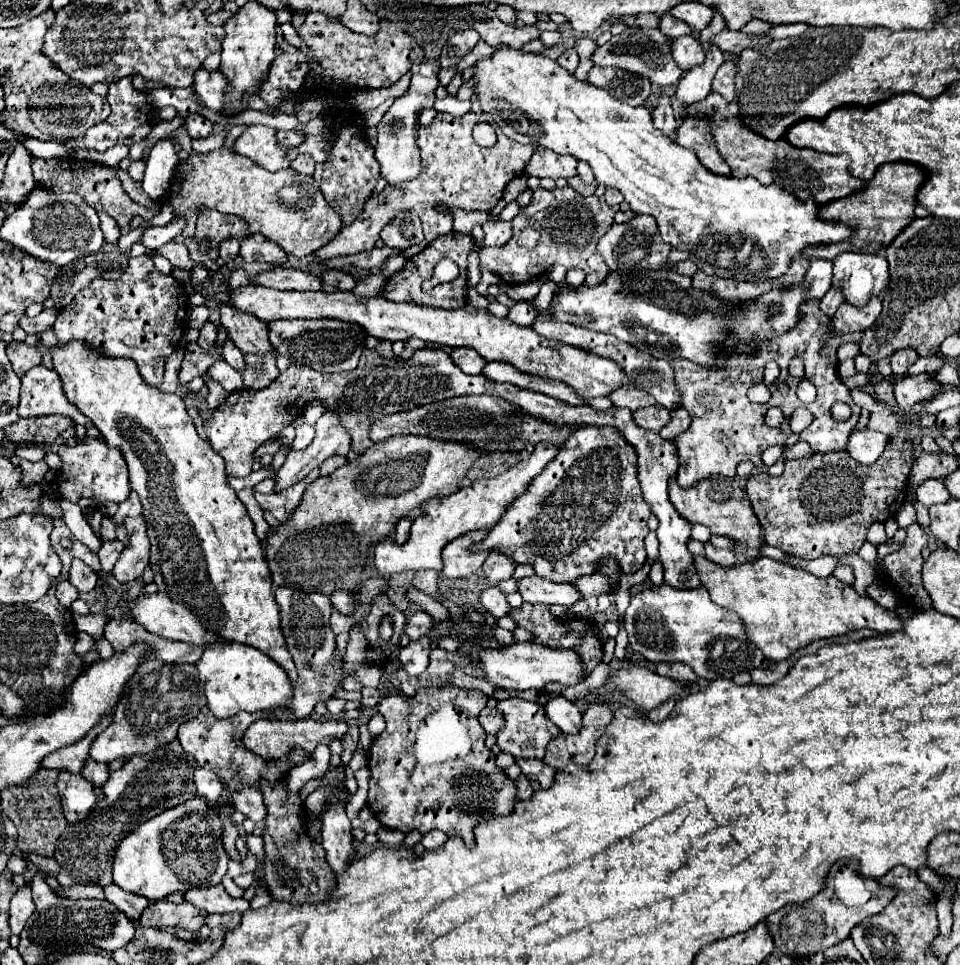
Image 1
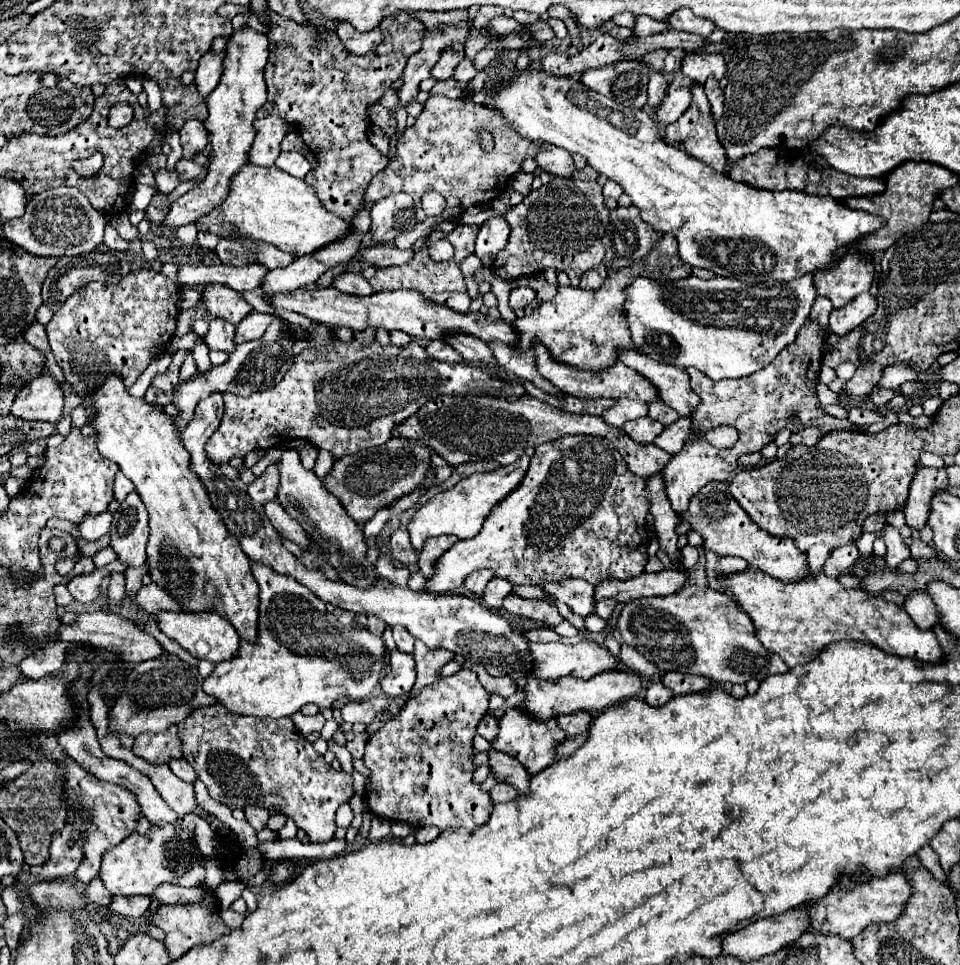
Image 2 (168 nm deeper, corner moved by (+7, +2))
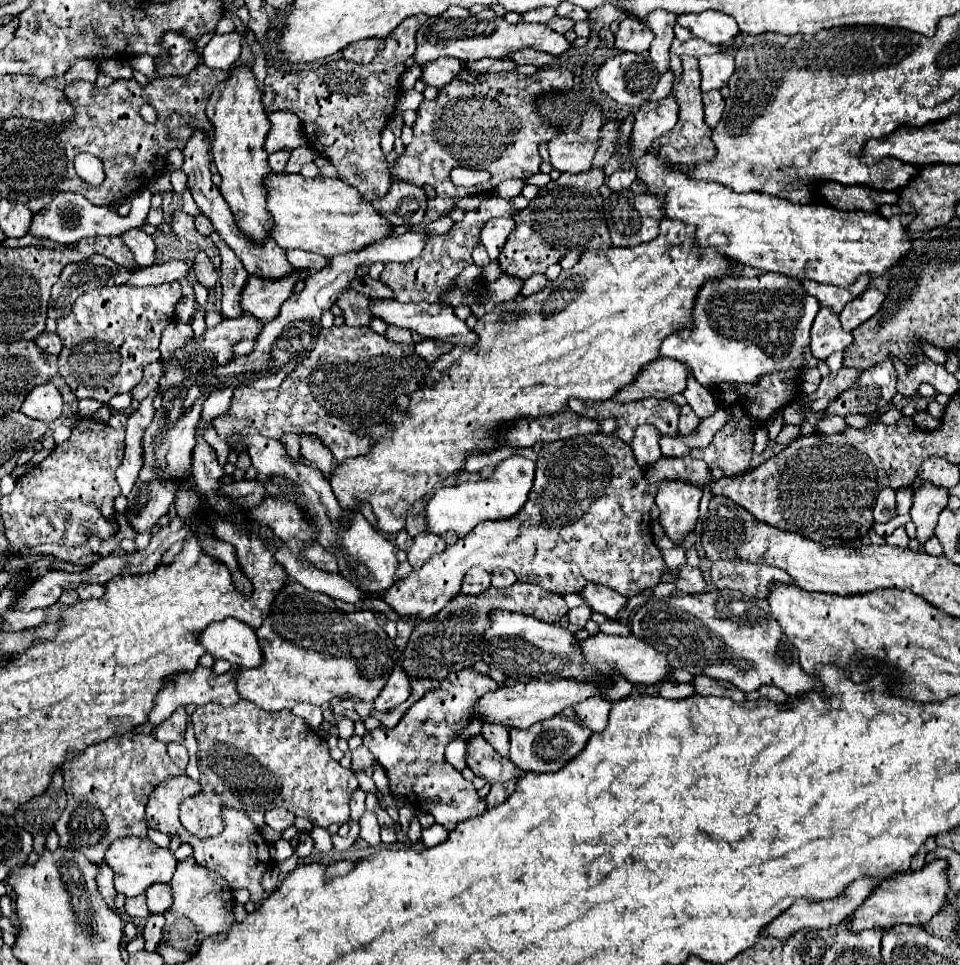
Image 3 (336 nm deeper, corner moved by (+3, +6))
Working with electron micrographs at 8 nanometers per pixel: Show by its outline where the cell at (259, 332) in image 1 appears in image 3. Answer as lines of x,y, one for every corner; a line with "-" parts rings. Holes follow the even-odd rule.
198,252
194,256
194,274
196,274
196,280
208,290
208,292
214,292
216,290
216,282
218,282
218,274
216,274
216,268
214,264
210,262
210,258
204,254
204,252

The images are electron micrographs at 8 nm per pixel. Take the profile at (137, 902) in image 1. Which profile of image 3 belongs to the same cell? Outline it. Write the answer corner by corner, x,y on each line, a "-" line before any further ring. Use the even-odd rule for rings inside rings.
136,896
136,898
126,898
126,906
124,910
128,912
128,916
132,918
148,918
148,906
146,906
146,896

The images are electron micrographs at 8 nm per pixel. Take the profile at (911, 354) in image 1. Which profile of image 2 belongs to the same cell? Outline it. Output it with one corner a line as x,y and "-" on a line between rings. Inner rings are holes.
864,364
856,370
856,374
852,376
852,380
848,380
842,388
844,396
864,396
872,390
872,386
876,384
876,380
880,380
884,366
880,364

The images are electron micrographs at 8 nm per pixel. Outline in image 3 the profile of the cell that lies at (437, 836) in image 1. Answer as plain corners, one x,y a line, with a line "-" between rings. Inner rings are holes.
432,824
430,828
422,830
422,842
424,842
424,846
428,846
428,848
444,842
446,838
448,838
448,830
446,830
444,826
440,826
440,824

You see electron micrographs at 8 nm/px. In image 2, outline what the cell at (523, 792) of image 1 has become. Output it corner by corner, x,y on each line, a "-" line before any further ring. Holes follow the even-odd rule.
496,784
492,790
490,790
490,798
494,800
494,802
510,802
510,800
514,800
518,794
516,792
512,792
510,788
508,788
508,784

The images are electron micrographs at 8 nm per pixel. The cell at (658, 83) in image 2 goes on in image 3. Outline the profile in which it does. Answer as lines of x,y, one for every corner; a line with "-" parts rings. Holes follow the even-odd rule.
656,10
656,12
648,14
642,20
654,32
654,40
652,40
652,46
650,46
650,58
654,60
654,64
656,64
660,76
662,76
670,68
668,50
670,50
670,42
674,38
672,28
676,24
676,14
670,14
670,12
664,12
664,10

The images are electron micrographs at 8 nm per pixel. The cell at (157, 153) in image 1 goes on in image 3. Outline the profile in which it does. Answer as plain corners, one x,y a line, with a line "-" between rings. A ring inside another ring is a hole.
148,188
138,191
131,197
130,216
120,216
112,206
94,206
78,192
58,192
58,196
54,196
46,208
32,216
28,234
64,244
76,244
92,236
120,236
122,232
130,228
140,228
144,224
144,218
150,210
150,196
152,192

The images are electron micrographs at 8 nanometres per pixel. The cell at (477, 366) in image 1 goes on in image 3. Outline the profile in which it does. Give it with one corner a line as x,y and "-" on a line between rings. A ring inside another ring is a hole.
422,340
420,344
416,344
416,354
420,354
428,364
436,362
442,354
450,352
454,346
440,342
440,340

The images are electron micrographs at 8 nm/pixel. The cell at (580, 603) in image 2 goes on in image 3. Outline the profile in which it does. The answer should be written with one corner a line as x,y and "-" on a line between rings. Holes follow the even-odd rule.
586,584
584,592
580,592
584,602
588,604
590,610
600,612
608,616
610,620
616,620
618,612
626,606
626,598
620,596
616,590
600,584

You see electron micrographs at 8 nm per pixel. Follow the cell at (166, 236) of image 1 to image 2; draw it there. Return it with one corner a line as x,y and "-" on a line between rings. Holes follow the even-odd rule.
244,26
242,30
234,32
230,36
230,44
226,48
226,60
224,60
224,74
220,78
220,84
214,92
206,98
208,104
208,118
204,122
206,130
210,132
210,166
208,176
202,184
180,196
176,202
172,202
170,214
168,214
168,228
180,228
188,222
198,220
200,216
206,216
210,210
218,208
230,188
230,180
234,174
240,172
242,166
248,164
248,150
254,142
256,128
256,112
266,102
266,84
264,84
264,64
268,60
268,38
266,34
258,34
256,30

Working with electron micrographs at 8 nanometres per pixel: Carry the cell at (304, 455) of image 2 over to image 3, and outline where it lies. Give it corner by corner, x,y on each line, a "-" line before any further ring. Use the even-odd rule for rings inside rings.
286,434
280,438
280,442
284,444
288,456
292,456
294,460
302,460
302,454
300,454
300,438
296,434

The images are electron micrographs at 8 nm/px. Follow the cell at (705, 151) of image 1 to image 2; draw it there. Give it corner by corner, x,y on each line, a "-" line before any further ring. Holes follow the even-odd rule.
694,82
692,88
692,102
688,106
688,112
684,112
684,116
680,116
680,120
676,120
676,124
668,124
666,134
664,134
664,142
684,150
688,156
702,160
706,166
714,168
716,172
726,172
726,160
724,160
724,148
716,138
716,122
712,120
712,112
708,108
708,100
704,96
704,88

